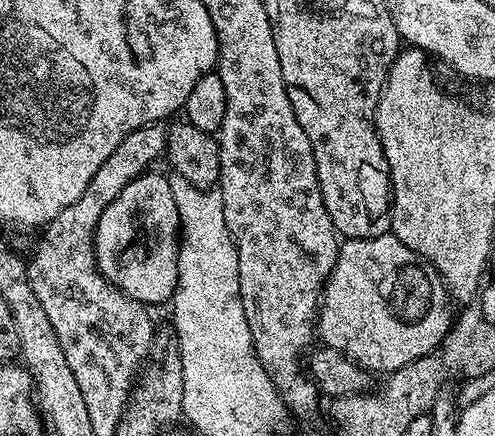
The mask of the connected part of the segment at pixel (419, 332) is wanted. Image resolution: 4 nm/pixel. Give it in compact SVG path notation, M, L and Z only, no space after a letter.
M394 234L365 238L344 239L339 246L339 257L333 270L327 275L323 298L317 317L317 336L326 347L345 354L355 364L372 374L390 374L401 366L429 354L437 347L453 323L453 301L439 271L417 255Z

